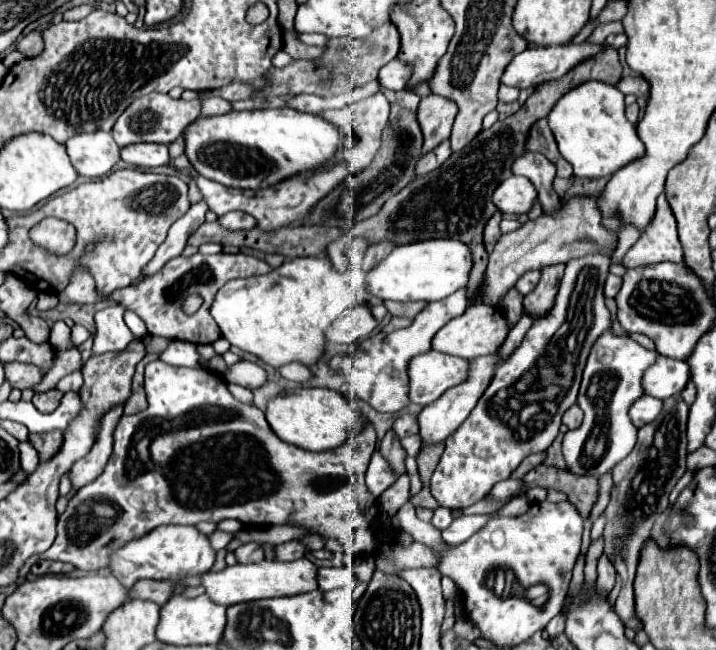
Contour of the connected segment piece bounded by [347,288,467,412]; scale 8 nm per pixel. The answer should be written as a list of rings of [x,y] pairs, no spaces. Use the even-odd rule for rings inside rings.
[[[465,288],[449,296],[449,300],[439,300],[437,304],[427,304],[407,328],[393,330],[389,334],[377,332],[371,338],[359,344],[359,356],[353,356],[353,366],[347,370],[349,384],[353,386],[355,396],[373,406],[379,412],[399,412],[409,404],[409,360],[417,354],[425,354],[431,350],[431,340],[453,318],[461,316],[467,308]]]

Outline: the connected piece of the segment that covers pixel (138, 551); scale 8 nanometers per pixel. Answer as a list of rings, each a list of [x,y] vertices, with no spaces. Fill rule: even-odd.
[[[161,526],[149,532],[141,540],[133,540],[113,556],[111,572],[113,576],[123,576],[123,586],[131,588],[141,578],[153,580],[183,580],[187,576],[199,576],[201,572],[211,570],[215,564],[215,550],[209,542],[209,536],[199,532],[195,526]]]

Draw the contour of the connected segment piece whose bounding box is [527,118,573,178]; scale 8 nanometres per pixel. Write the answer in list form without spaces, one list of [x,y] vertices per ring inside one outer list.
[[[541,118],[537,124],[533,124],[527,140],[527,150],[543,152],[557,166],[557,176],[569,178],[573,174],[573,170],[569,168],[569,162],[557,150],[557,142],[553,138],[553,132],[547,126],[547,118]]]

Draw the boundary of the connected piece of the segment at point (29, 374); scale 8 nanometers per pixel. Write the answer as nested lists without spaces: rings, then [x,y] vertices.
[[[9,362],[5,364],[5,380],[11,384],[11,388],[31,388],[37,382],[41,382],[41,372],[37,372],[37,368],[33,368],[31,364],[21,364],[21,362]]]

